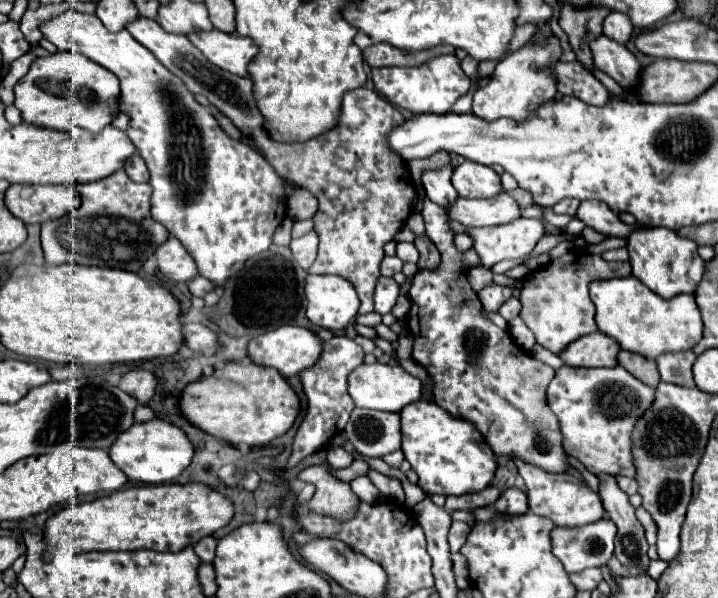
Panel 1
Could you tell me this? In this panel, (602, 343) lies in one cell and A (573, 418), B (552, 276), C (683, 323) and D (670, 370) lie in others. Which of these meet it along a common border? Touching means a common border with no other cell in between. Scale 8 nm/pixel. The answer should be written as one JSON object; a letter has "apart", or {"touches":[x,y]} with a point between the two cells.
{"A":{"touches":[590,366]},"B":{"touches":[577,339]},"C":{"touches":[611,338]},"D":"apart"}

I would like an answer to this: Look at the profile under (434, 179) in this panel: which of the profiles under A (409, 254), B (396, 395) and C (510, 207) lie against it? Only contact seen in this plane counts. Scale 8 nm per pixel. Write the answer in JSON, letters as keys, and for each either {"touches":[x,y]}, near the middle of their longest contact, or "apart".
{"A":"apart","B":"apart","C":{"touches":[451,201]}}

